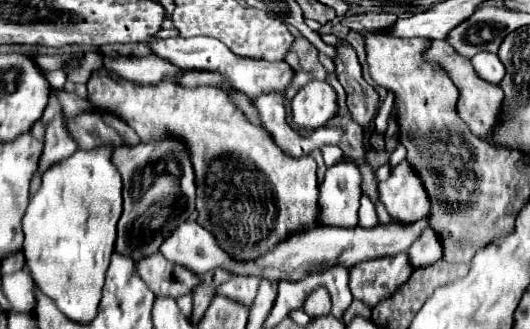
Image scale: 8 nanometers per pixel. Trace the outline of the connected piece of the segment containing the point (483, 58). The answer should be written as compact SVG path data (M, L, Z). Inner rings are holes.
M483 51L483 53L477 53L473 59L471 59L477 75L489 83L499 83L505 75L505 67L503 63L499 61L499 57L495 53L489 53L489 51Z

